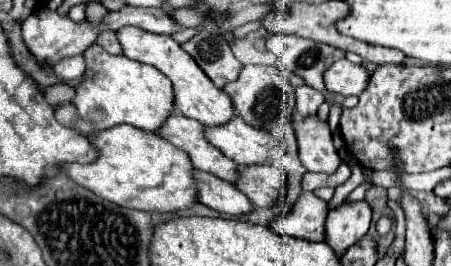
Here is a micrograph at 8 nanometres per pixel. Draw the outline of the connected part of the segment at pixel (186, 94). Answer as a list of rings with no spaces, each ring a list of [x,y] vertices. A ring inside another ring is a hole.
[[[123,27],[123,29],[119,29],[119,43],[123,47],[125,57],[151,65],[171,79],[173,89],[175,89],[175,109],[179,113],[183,113],[185,117],[197,119],[199,123],[203,123],[207,127],[219,127],[237,115],[237,111],[231,103],[231,97],[223,89],[217,89],[211,83],[211,79],[201,71],[201,67],[193,61],[193,57],[189,57],[179,47],[179,43],[175,43],[171,39],[171,35],[153,35],[149,31],[137,29],[137,27]]]

